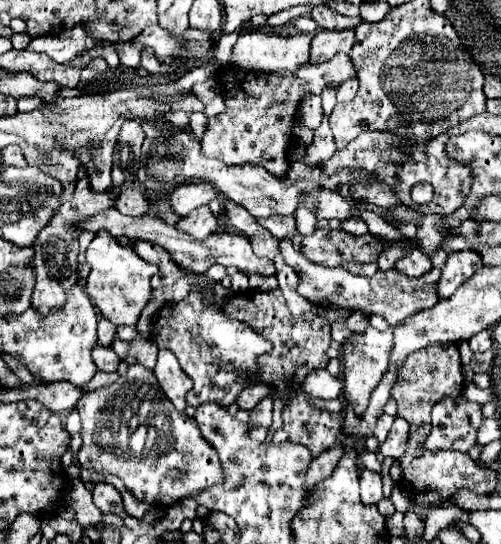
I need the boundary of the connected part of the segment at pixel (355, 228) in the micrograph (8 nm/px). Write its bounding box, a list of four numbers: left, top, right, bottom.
[341,222,369,236]

